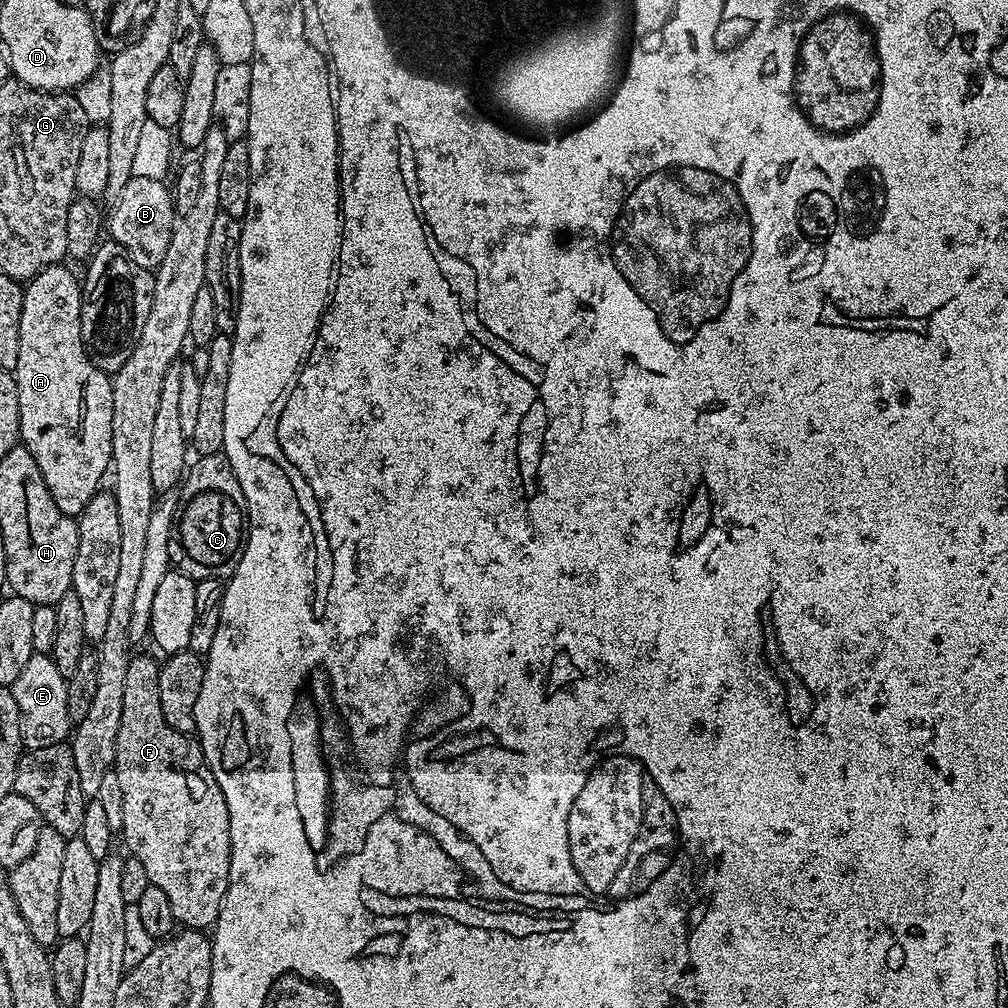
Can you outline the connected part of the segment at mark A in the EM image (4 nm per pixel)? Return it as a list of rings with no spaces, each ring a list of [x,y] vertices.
[[[63,263],[50,266],[42,270],[33,280],[23,285],[24,297],[22,298],[22,322],[18,322],[18,366],[14,370],[16,385],[18,386],[18,411],[22,413],[22,430],[20,438],[22,447],[34,454],[34,462],[38,462],[38,470],[42,470],[42,479],[46,482],[46,490],[50,490],[50,498],[54,498],[54,506],[62,510],[62,514],[78,518],[82,510],[90,502],[90,498],[101,491],[100,484],[110,472],[112,462],[112,423],[114,422],[114,394],[112,393],[112,376],[103,372],[94,362],[90,362],[88,351],[84,349],[82,342],[82,326],[80,325],[80,298],[82,295],[82,284],[70,269],[64,268]]]

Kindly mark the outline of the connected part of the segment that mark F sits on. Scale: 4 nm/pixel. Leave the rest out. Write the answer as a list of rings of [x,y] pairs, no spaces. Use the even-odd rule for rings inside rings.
[[[133,655],[126,666],[126,687],[122,693],[122,722],[118,726],[118,742],[116,743],[116,763],[114,771],[118,778],[118,786],[122,789],[122,837],[124,844],[129,848],[131,859],[142,862],[146,870],[146,878],[149,884],[158,886],[158,890],[166,893],[166,899],[170,901],[174,909],[174,918],[177,925],[188,930],[208,930],[215,925],[220,907],[224,901],[224,895],[228,889],[228,875],[230,874],[230,814],[226,810],[226,798],[214,778],[214,774],[208,768],[204,760],[204,752],[200,749],[199,739],[193,738],[187,732],[179,732],[162,718],[162,702],[158,698],[158,674],[160,664],[152,656]]]

